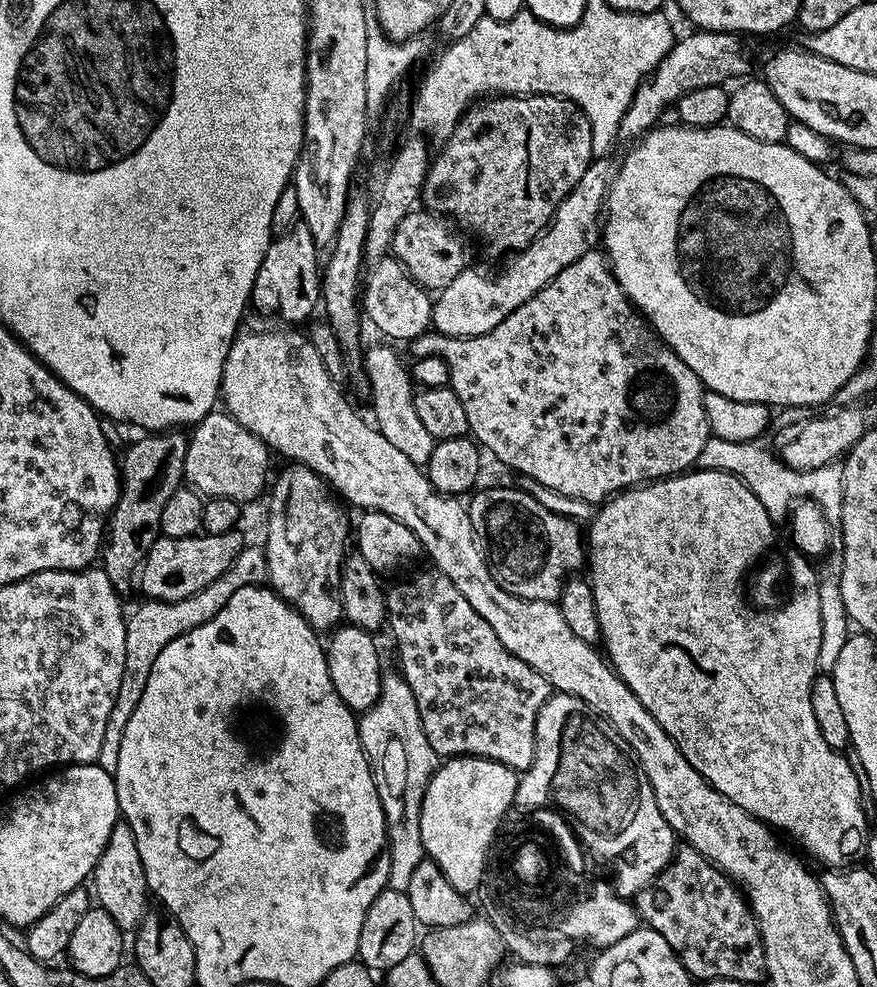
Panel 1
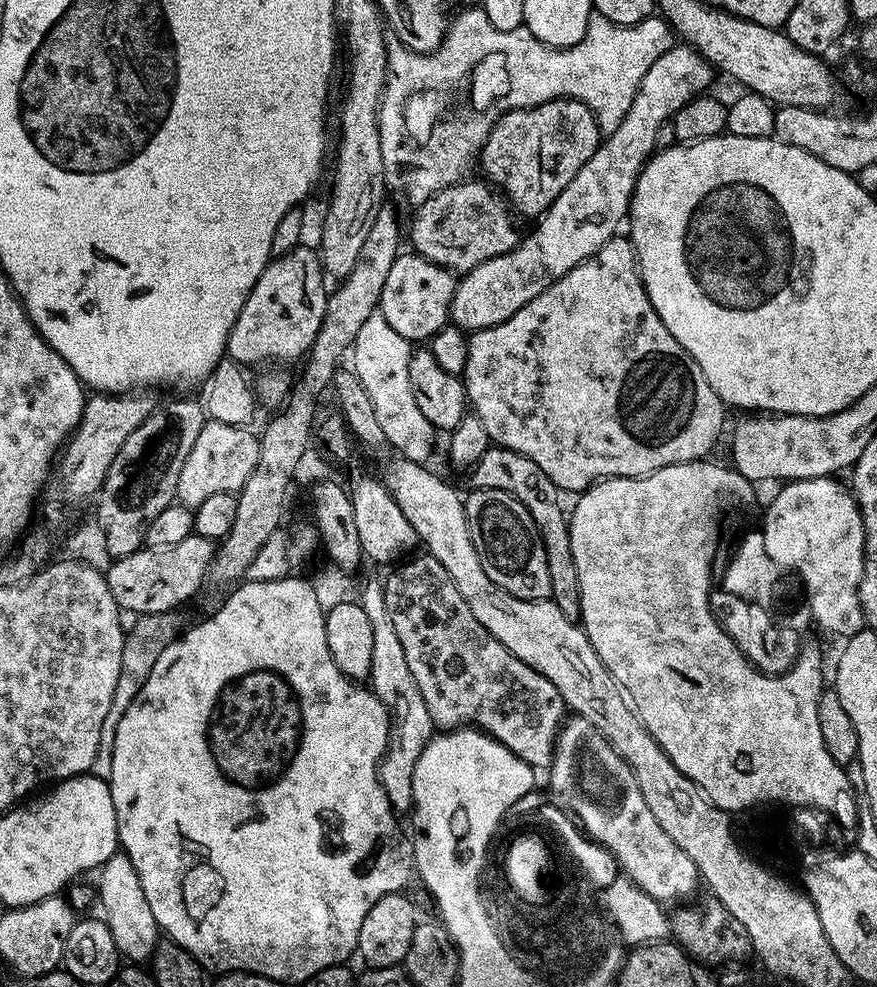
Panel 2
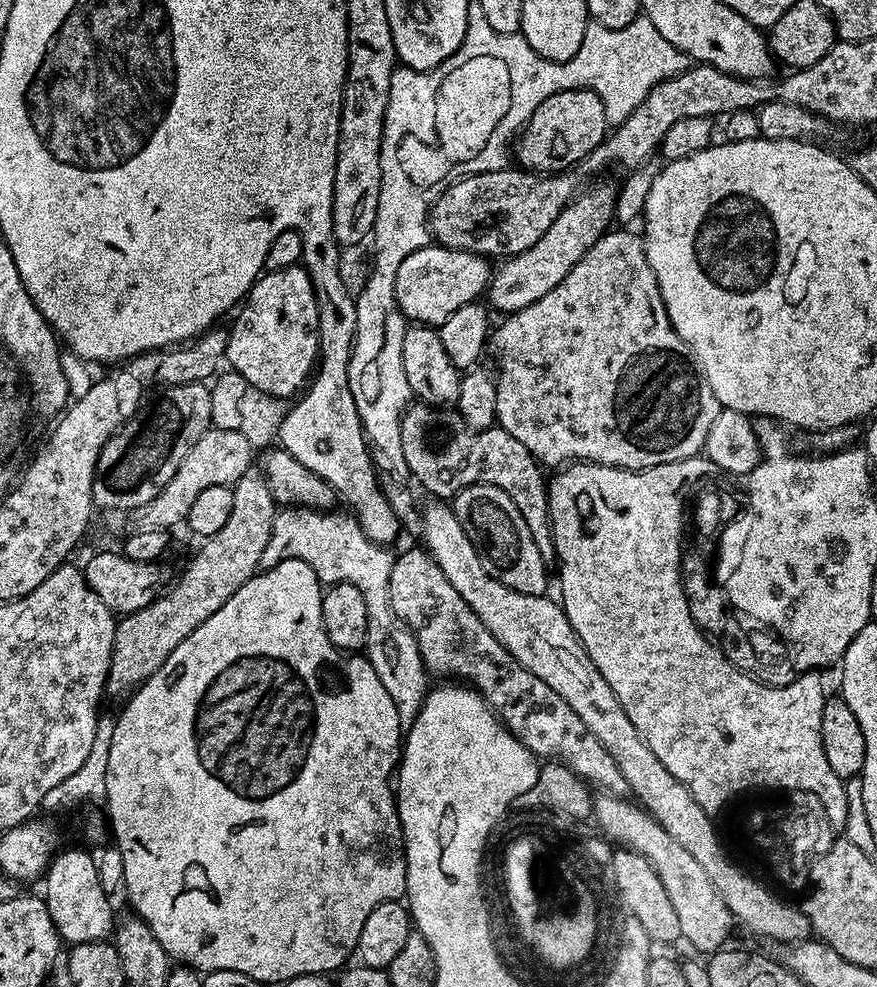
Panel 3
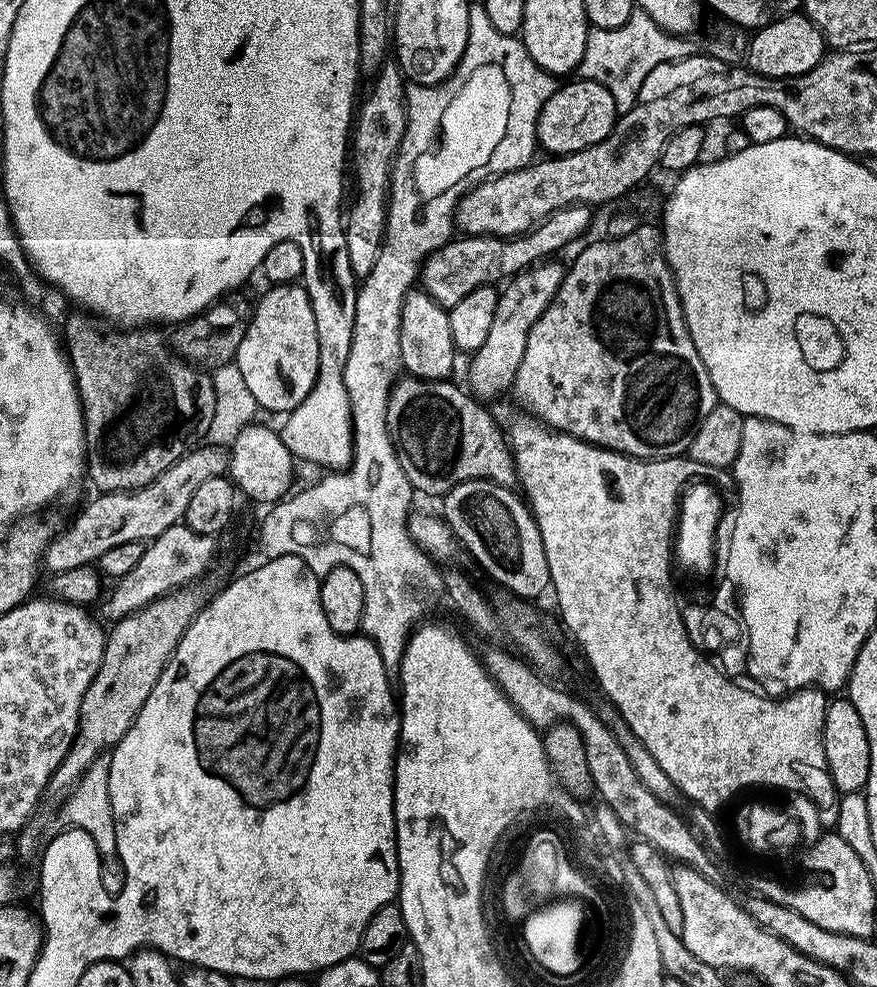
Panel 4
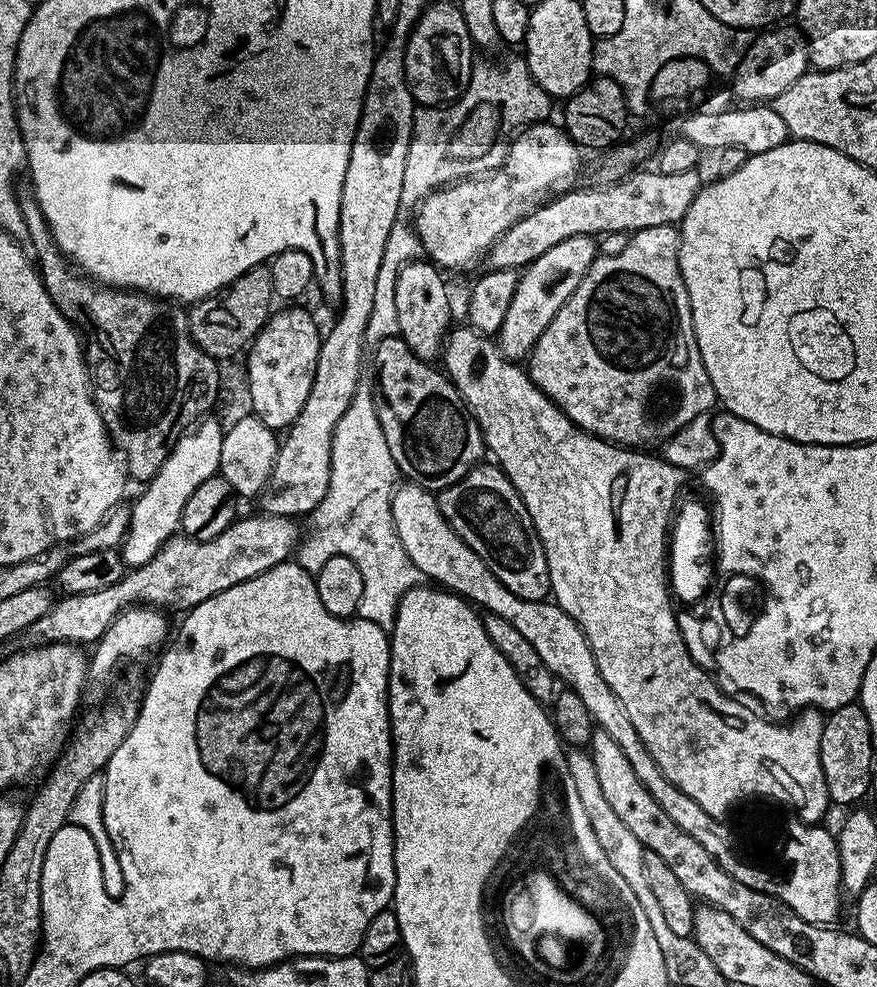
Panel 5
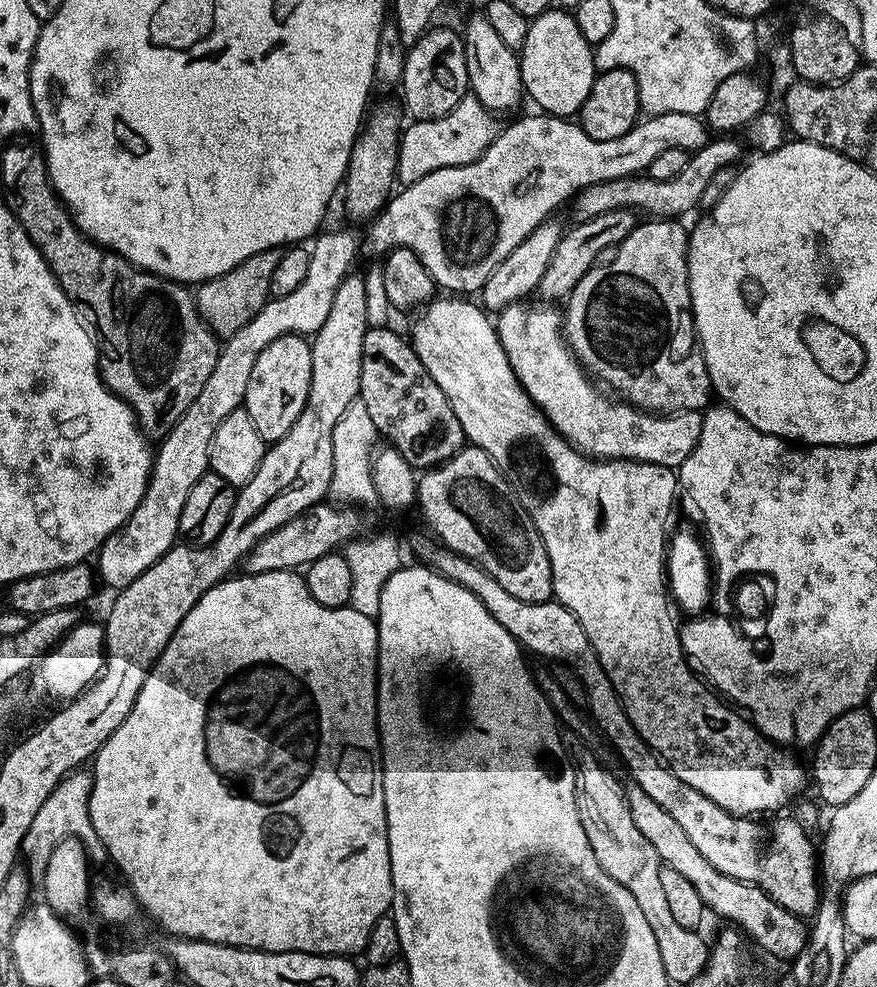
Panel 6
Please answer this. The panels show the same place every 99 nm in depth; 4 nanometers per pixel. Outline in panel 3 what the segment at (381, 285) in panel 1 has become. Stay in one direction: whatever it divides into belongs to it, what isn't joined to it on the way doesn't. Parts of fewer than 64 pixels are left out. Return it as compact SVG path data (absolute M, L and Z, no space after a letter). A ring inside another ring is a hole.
M430 242L422 250L414 250L414 254L402 262L398 278L394 281L394 294L405 321L438 326L446 322L454 310L479 301L492 281L494 268L488 264L491 263L483 256L445 248L435 242Z

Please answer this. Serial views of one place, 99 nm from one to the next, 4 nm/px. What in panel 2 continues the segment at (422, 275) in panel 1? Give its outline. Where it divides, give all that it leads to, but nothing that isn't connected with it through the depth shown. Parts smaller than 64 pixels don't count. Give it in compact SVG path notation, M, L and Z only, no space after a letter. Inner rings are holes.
M472 179L457 182L415 205L412 225L406 228L407 239L412 239L411 251L453 274L469 272L498 254L514 250L522 239L507 199L491 183L479 184Z

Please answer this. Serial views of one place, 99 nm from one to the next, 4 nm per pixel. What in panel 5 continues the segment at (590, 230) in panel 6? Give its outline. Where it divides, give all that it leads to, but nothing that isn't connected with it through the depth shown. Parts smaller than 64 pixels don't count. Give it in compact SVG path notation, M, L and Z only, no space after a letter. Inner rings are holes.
M574 234L574 238L565 238L563 242L558 242L558 246L546 250L542 258L534 258L534 262L519 273L514 298L510 298L506 318L502 318L502 326L498 333L501 354L513 362L520 362L531 353L536 340L542 338L546 326L550 326L554 314L558 314L570 294L578 290L578 282L582 282L597 255L597 237Z

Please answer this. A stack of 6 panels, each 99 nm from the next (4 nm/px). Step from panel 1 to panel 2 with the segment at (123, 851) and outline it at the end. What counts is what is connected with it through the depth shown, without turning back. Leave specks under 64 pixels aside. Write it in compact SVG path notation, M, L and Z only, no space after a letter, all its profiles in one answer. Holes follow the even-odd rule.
M118 850L100 867L98 876L98 904L104 907L102 919L110 934L114 934L114 946L118 946L125 961L136 966L147 965L156 953L156 945L161 943L162 933L150 911L150 902L146 902L146 894L142 894L142 882L138 882L134 862L130 862L125 852Z

